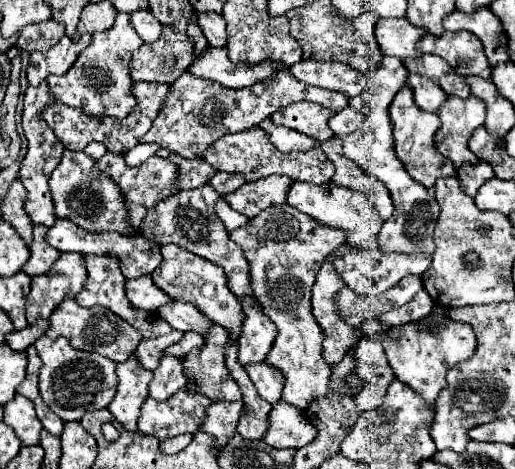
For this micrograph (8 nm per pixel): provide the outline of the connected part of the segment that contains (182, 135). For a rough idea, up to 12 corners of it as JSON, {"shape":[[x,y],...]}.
{"shape":[[185,71],[139,141],[187,159],[303,99],[349,101],[289,71],[227,89]]}

